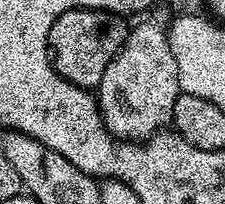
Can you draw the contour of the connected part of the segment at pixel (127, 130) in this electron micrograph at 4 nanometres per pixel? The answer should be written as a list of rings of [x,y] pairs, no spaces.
[[[150,17],[126,34],[122,49],[108,63],[96,96],[102,121],[113,137],[124,141],[145,141],[172,122],[172,107],[179,95],[178,64],[172,53],[167,22]]]

